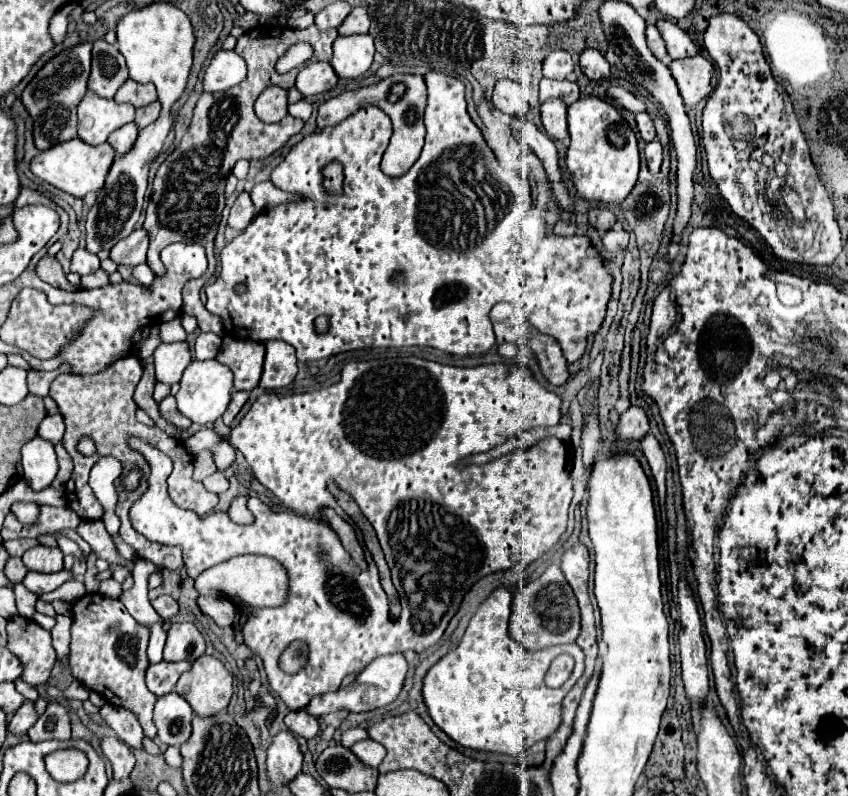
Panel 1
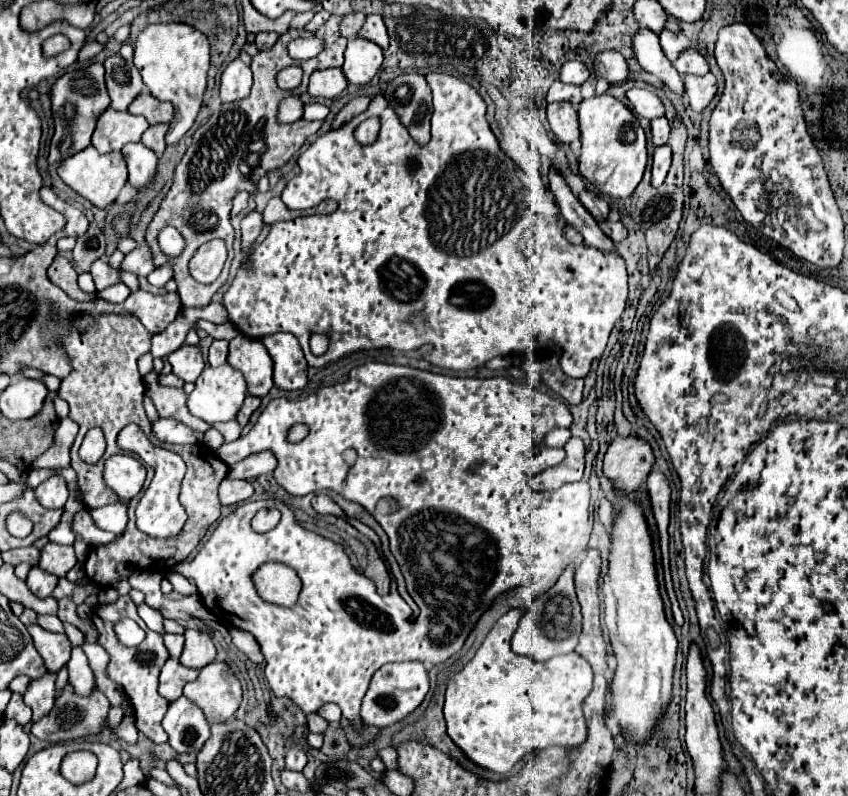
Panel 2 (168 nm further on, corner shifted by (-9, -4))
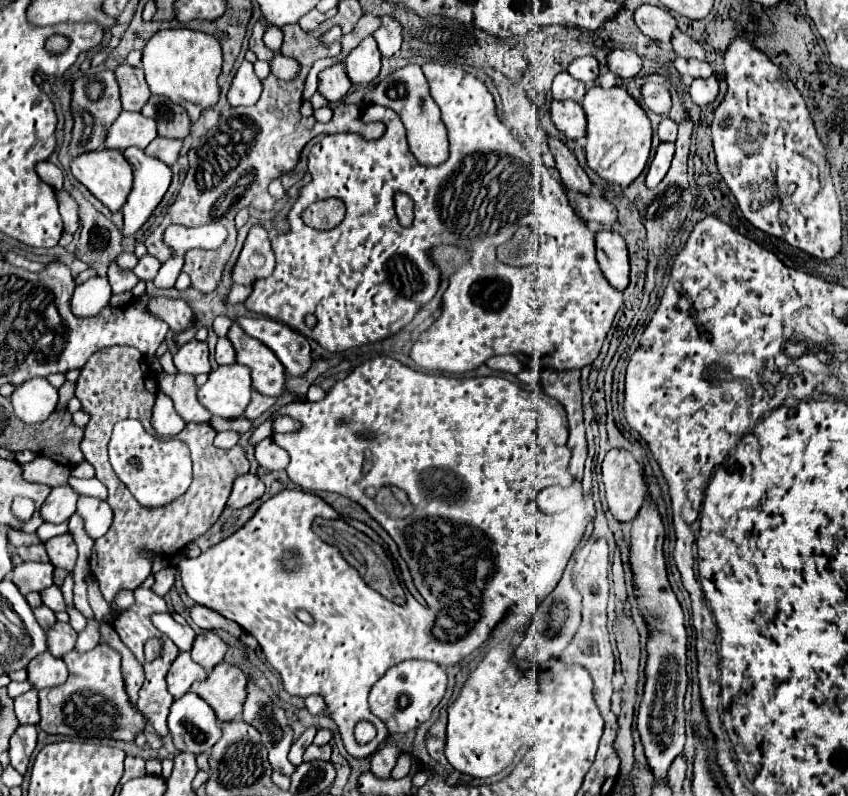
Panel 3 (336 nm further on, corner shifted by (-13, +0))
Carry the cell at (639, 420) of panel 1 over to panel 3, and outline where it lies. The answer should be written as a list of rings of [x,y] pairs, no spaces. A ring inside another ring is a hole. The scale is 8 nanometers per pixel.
[[[611,448],[603,460],[603,484],[605,484],[605,496],[607,496],[607,504],[611,514],[619,520],[619,522],[631,522],[641,504],[643,498],[647,494],[647,480],[643,476],[643,470],[639,466],[639,462],[633,458],[633,454],[625,448]]]

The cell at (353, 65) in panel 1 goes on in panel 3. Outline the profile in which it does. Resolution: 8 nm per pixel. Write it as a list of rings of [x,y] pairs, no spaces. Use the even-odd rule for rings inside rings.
[[[367,36],[345,60],[347,76],[353,84],[369,84],[377,78],[381,68],[381,52],[373,36]]]

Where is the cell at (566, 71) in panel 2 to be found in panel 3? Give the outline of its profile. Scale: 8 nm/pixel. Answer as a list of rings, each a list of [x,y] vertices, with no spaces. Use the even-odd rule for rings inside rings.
[[[581,56],[577,60],[573,60],[567,68],[567,72],[575,78],[581,80],[585,84],[591,84],[597,76],[599,76],[599,64],[593,56]]]

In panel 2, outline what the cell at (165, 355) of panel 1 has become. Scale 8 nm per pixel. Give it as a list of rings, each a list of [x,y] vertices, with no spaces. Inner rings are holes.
[[[181,346],[179,350],[169,354],[169,362],[173,366],[173,374],[183,382],[195,382],[205,368],[199,346]]]

